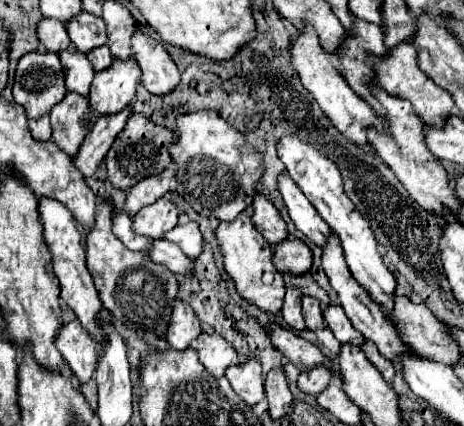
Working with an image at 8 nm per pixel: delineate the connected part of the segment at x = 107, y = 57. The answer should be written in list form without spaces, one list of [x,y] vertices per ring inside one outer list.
[[[107,45],[97,47],[97,51],[89,51],[87,59],[91,61],[93,71],[103,71],[103,69],[107,69],[107,67],[113,63],[113,57],[111,57],[111,53],[109,53],[109,47],[107,47]]]

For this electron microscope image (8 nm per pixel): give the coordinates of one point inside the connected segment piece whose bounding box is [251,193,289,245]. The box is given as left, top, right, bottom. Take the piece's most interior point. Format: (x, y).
(266, 218)

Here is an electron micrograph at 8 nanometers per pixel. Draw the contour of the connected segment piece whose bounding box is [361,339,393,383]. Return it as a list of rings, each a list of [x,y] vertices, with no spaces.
[[[369,339],[361,345],[361,349],[365,351],[365,355],[367,355],[367,359],[381,371],[381,375],[383,375],[383,379],[387,381],[387,383],[391,383],[391,379],[393,379],[393,363],[389,361],[389,359],[385,359],[379,351],[377,351],[377,347],[373,345],[373,343],[369,343]]]

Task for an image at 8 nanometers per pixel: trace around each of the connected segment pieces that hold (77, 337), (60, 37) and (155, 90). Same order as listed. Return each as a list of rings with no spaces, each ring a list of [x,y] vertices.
[[[75,319],[67,325],[63,325],[55,339],[55,345],[61,351],[63,359],[67,361],[69,369],[75,373],[75,377],[81,383],[87,383],[97,367],[99,355],[97,355],[95,341],[81,327],[81,323]]]
[[[43,19],[37,27],[37,35],[39,35],[39,41],[43,43],[43,47],[51,53],[65,51],[71,45],[65,23],[61,23],[57,19]]]
[[[141,29],[133,35],[133,59],[141,67],[141,83],[153,95],[169,95],[179,85],[179,71],[161,43],[151,43]]]

